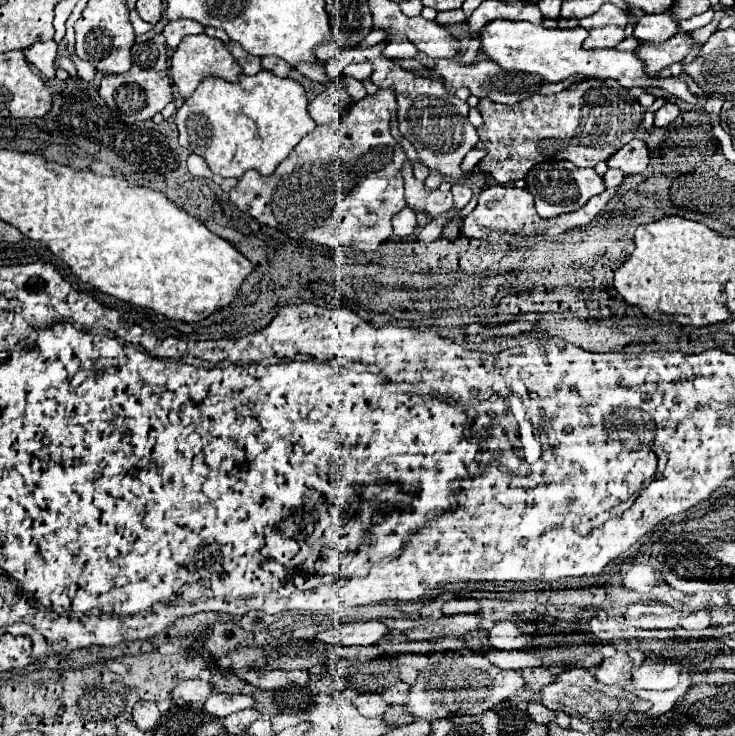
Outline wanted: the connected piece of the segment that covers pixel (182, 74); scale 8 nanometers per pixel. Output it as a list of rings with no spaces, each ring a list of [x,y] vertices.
[[[189,35],[175,49],[175,53],[171,57],[171,69],[169,69],[169,73],[171,73],[175,89],[183,97],[189,97],[201,85],[201,81],[207,79],[207,77],[219,77],[219,79],[225,79],[229,83],[237,83],[239,77],[243,75],[243,69],[235,61],[235,57],[227,51],[227,47],[223,45],[221,39],[207,37],[207,35]]]

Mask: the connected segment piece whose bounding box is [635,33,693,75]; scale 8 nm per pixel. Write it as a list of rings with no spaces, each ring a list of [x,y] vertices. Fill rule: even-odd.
[[[679,33],[675,35],[675,39],[667,39],[667,43],[655,45],[655,43],[647,43],[641,45],[635,55],[639,55],[639,59],[645,61],[645,67],[655,75],[661,69],[669,67],[671,63],[683,61],[685,55],[691,51],[693,47],[693,39],[687,33]]]

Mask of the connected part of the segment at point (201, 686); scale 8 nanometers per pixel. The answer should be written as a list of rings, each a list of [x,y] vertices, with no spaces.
[[[195,679],[195,681],[183,681],[183,683],[179,683],[171,691],[171,699],[175,703],[189,703],[189,705],[197,703],[197,705],[201,705],[203,699],[207,699],[207,695],[211,695],[211,693],[213,693],[211,691],[211,683]]]

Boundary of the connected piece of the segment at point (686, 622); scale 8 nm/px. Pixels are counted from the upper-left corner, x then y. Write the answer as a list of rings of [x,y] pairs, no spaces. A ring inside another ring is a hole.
[[[699,610],[682,619],[680,627],[687,630],[701,630],[710,626],[710,610]]]

